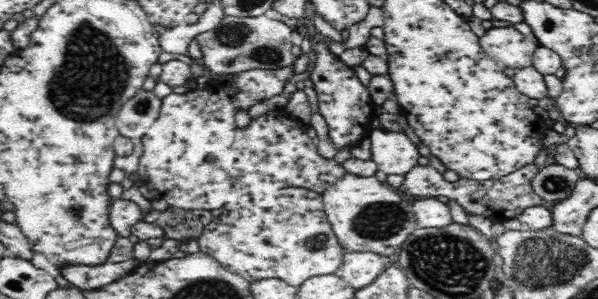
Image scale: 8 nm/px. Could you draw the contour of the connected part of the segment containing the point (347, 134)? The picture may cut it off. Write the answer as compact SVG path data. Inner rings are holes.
M318 41L312 44L311 49L316 60L311 64L311 75L308 84L313 87L316 93L318 99L318 114L325 119L327 125L327 138L330 140L336 152L344 147L347 147L350 151L351 147L356 145L358 141L368 137L370 131L376 126L378 120L377 105L371 98L368 86L362 84L358 76L356 76L354 68L344 63L340 57L334 55L325 42Z

